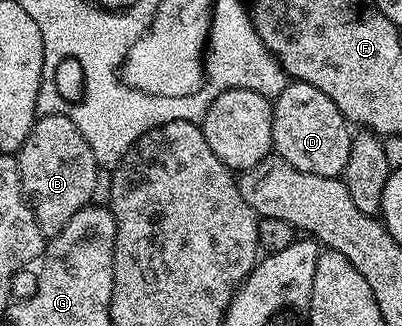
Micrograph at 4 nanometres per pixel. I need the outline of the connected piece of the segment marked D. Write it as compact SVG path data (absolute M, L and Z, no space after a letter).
M292 79L285 86L285 90L281 90L281 94L274 97L271 117L274 155L285 158L289 166L305 174L342 177L345 162L349 162L353 132L349 121L341 114L341 110L337 110L329 94L321 94L321 90L317 90L317 86L309 82Z

